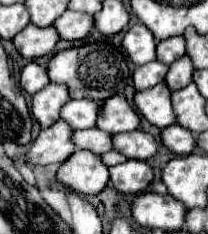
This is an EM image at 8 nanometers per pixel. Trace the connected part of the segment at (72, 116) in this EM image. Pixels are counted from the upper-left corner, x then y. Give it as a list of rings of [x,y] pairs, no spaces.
[[[70,100],[64,104],[60,118],[66,120],[74,130],[82,128],[94,128],[98,120],[98,108],[102,108],[102,102],[94,100]]]

